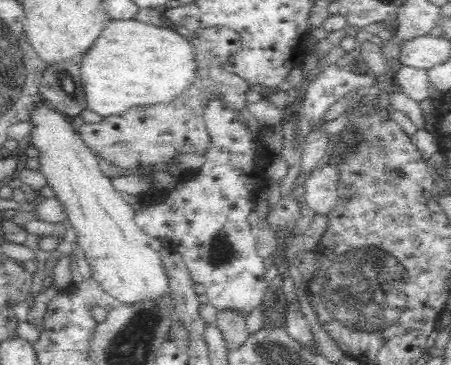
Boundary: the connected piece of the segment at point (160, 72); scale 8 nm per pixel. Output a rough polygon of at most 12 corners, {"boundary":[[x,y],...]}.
{"boundary":[[111,20],[76,59],[105,117],[172,100],[194,78],[188,41]]}

